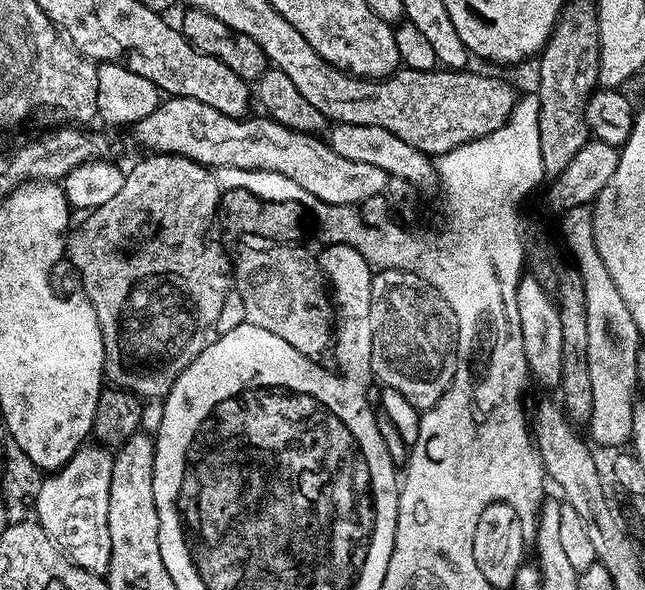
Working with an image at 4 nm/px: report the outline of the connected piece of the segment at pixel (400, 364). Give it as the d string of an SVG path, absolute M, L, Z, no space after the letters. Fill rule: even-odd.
M384 271L383 290L373 305L373 365L383 387L397 390L419 412L432 411L458 374L462 318L451 297L423 273Z

